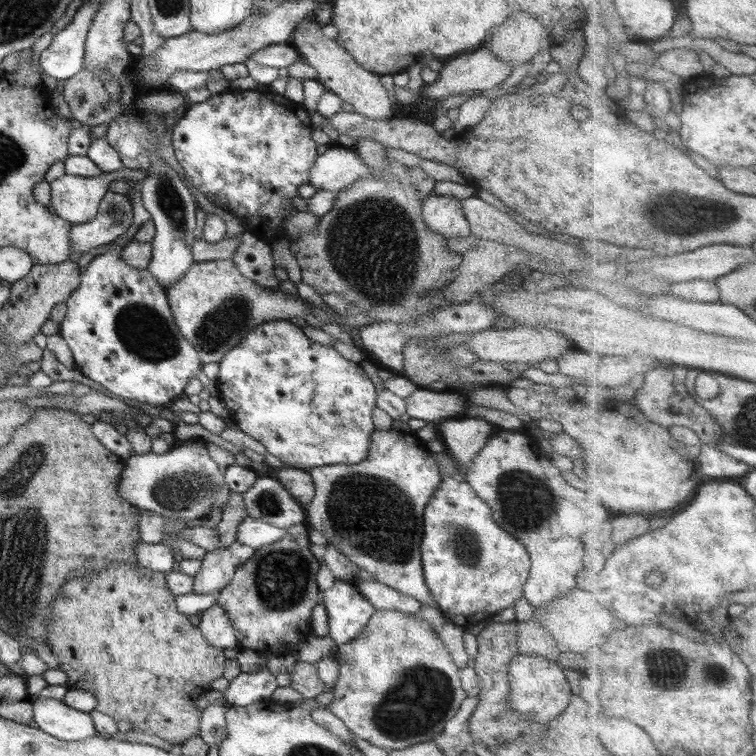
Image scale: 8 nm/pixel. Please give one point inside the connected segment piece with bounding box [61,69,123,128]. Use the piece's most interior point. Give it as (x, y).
(90, 104)

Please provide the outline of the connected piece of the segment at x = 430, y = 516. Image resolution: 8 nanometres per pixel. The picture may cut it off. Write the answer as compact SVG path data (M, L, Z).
M444 477L423 513L421 564L426 586L430 589L437 609L447 622L466 628L486 622L500 610L511 610L516 599L523 596L524 583L530 572L530 554L526 548L502 529L492 516L493 511L465 481Z

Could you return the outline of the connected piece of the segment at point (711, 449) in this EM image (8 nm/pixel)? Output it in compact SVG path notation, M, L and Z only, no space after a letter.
M703 444L700 470L710 478L736 478L752 472L752 466L714 445Z

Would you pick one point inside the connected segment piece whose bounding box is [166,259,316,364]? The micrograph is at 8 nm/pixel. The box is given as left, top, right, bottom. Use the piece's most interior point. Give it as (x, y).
(214, 306)

